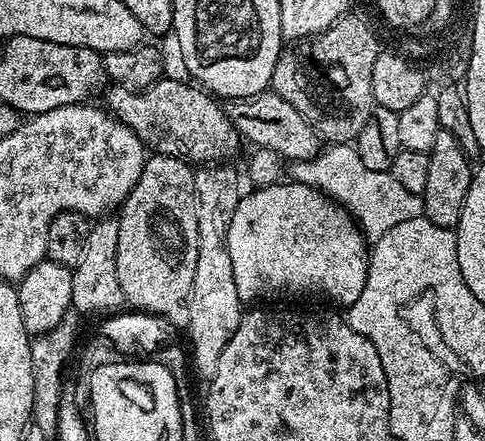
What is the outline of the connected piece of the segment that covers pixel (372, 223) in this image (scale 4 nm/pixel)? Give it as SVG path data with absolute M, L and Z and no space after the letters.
M333 144L314 159L295 162L291 169L291 180L298 182L299 185L314 187L322 193L327 193L329 198L343 203L369 242L375 243L382 239L386 231L406 222L407 219L423 216L423 198L417 193L407 191L390 171L370 171L370 167L362 163L351 144Z

